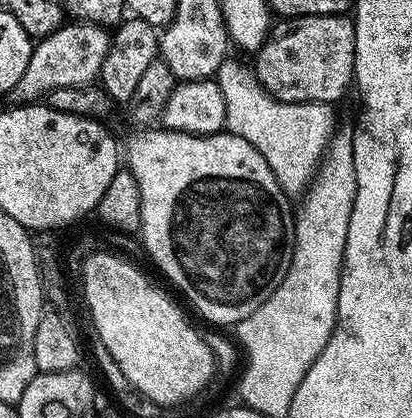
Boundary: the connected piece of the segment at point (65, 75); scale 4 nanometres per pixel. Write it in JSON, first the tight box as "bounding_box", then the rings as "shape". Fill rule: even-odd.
{"bounding_box":[16,21,110,101],"shape":[[[90,21],[66,22],[46,39],[36,40],[31,61],[27,61],[27,70],[23,72],[16,94],[26,95],[26,100],[33,101],[55,89],[88,88],[89,83],[96,84],[110,44],[110,32],[102,24]]]}

